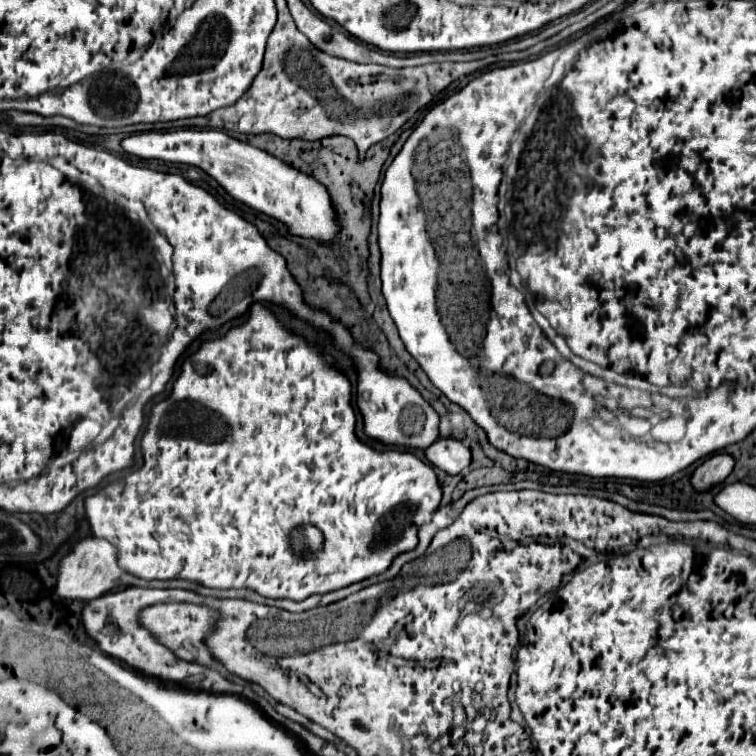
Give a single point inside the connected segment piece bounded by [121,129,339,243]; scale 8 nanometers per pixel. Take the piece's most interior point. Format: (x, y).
(249, 175)

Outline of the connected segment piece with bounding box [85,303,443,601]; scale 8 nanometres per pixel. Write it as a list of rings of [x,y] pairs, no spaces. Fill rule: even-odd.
[[[255,303],[249,311],[247,321],[243,321],[241,325],[233,325],[221,339],[205,341],[193,355],[185,357],[181,373],[173,383],[171,395],[151,407],[147,431],[141,435],[143,465],[127,477],[109,481],[93,495],[85,497],[85,515],[89,521],[89,529],[93,535],[103,537],[111,541],[111,545],[115,545],[117,563],[125,573],[147,581],[187,579],[211,589],[251,589],[271,599],[303,601],[311,595],[331,593],[367,577],[381,575],[391,567],[397,555],[413,551],[417,547],[419,527],[431,521],[435,509],[441,503],[443,491],[431,465],[423,463],[409,451],[377,451],[369,447],[355,435],[355,423],[357,419],[351,405],[351,381],[337,367],[335,359],[331,355],[325,355],[319,343],[311,343],[305,337],[293,333],[287,325],[279,321],[279,317],[269,307]],[[299,525],[317,527],[325,537],[323,549],[317,549],[315,553],[295,553],[289,545],[289,535]]]

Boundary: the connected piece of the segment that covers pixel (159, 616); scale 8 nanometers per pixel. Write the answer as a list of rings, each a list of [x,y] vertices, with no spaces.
[[[157,603],[151,607],[145,607],[139,611],[139,625],[143,625],[143,629],[147,629],[151,635],[155,635],[159,639],[161,645],[165,645],[175,657],[183,659],[183,661],[195,661],[203,667],[211,667],[213,663],[207,661],[209,651],[203,643],[205,635],[209,633],[211,625],[215,621],[215,613],[211,613],[211,609],[201,607],[201,605],[191,605],[191,603]]]

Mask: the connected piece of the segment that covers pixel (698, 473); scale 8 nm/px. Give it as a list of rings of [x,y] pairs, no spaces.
[[[727,453],[713,455],[695,469],[691,483],[697,491],[707,491],[709,487],[721,483],[733,471],[733,467],[735,467],[735,457]]]

